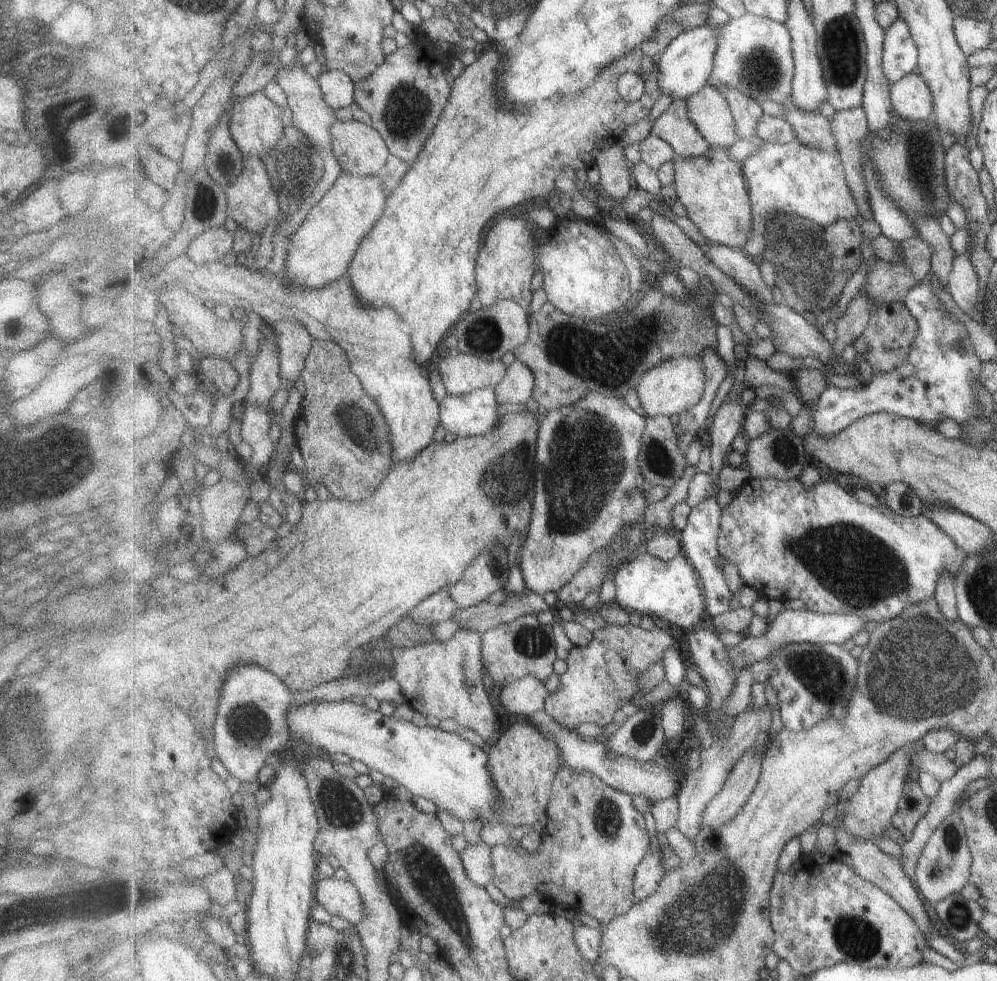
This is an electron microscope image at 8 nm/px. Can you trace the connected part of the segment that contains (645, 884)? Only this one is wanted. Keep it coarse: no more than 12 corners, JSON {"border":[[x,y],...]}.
{"border":[[661,851],[637,867],[636,903],[651,896],[665,875]]}

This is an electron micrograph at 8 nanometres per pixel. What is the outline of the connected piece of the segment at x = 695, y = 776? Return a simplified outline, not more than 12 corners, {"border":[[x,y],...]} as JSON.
{"border":[[752,707],[728,737],[701,748],[677,796],[676,827],[694,843],[708,804],[738,760],[771,730],[773,710]]}

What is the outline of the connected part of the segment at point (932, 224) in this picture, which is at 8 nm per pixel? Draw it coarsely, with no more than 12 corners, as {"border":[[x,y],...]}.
{"border":[[934,216],[918,220],[932,248],[931,274],[947,291],[956,257],[951,238]]}

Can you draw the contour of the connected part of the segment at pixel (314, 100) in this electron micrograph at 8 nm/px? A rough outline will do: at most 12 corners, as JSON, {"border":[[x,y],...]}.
{"border":[[301,65],[281,69],[299,127],[324,156],[324,176],[300,207],[303,220],[344,173],[332,147],[338,121],[321,85]]}

